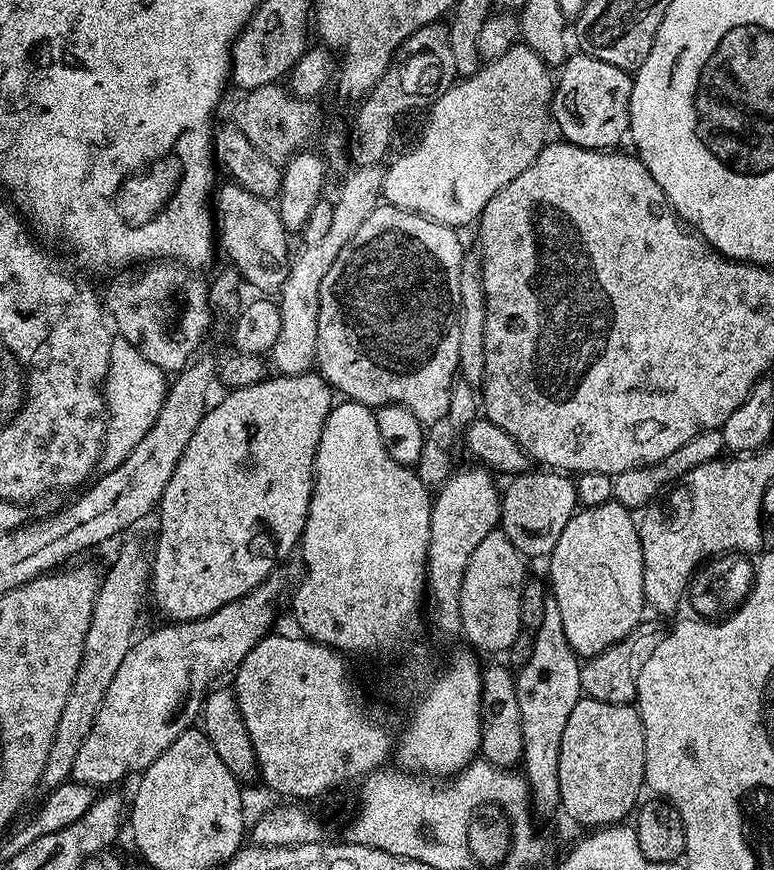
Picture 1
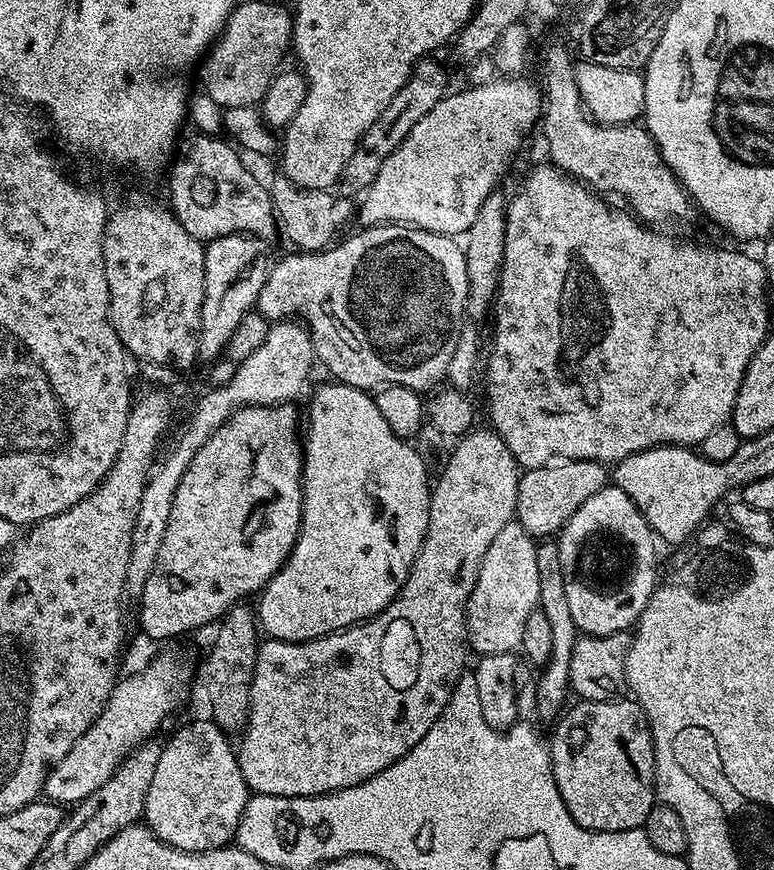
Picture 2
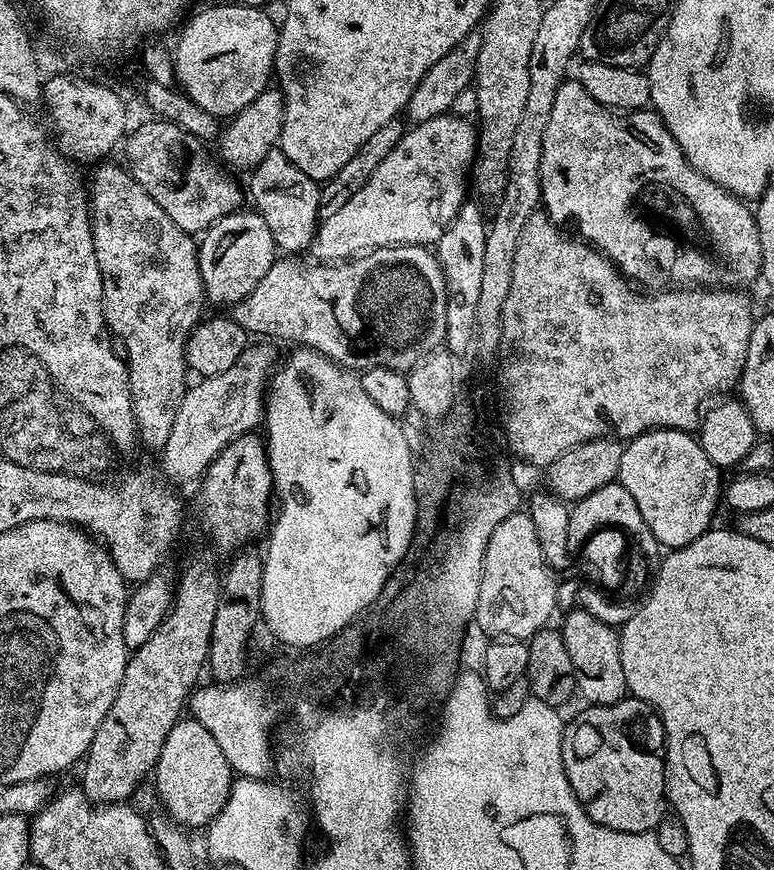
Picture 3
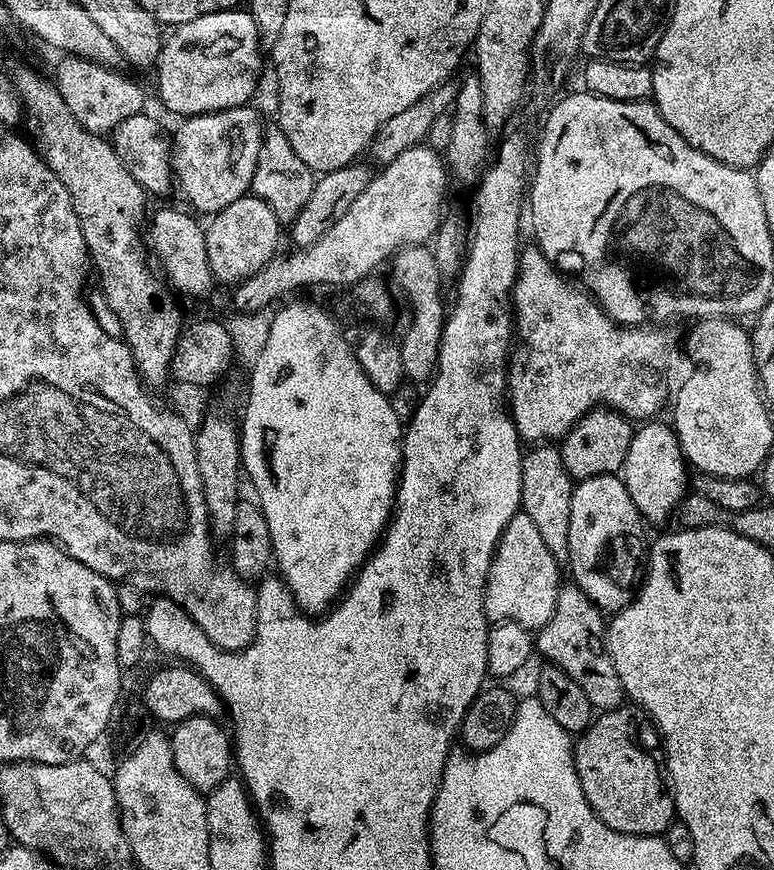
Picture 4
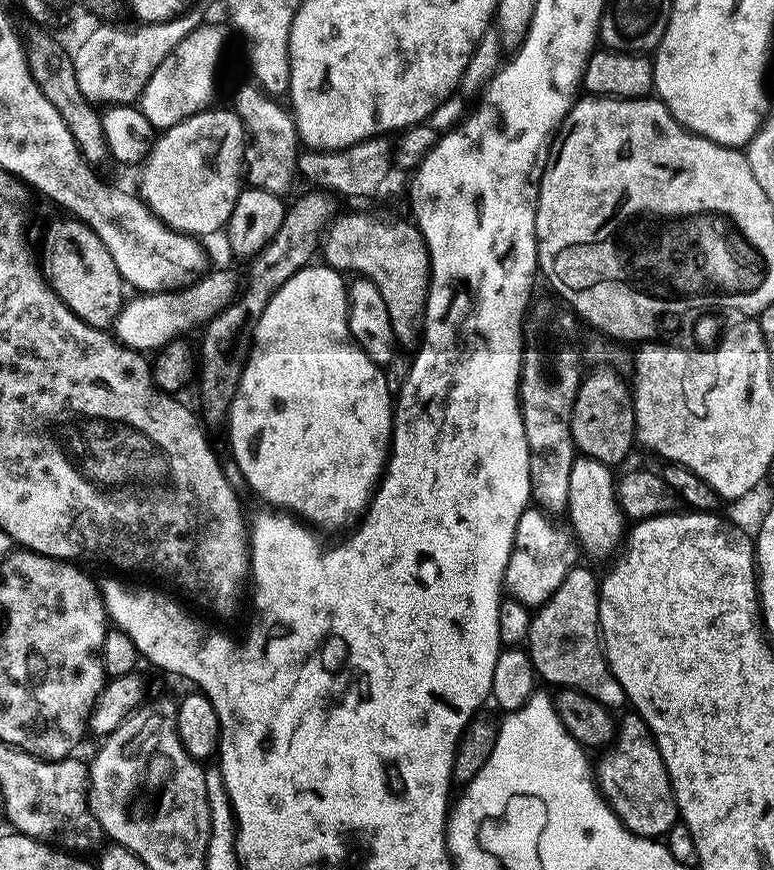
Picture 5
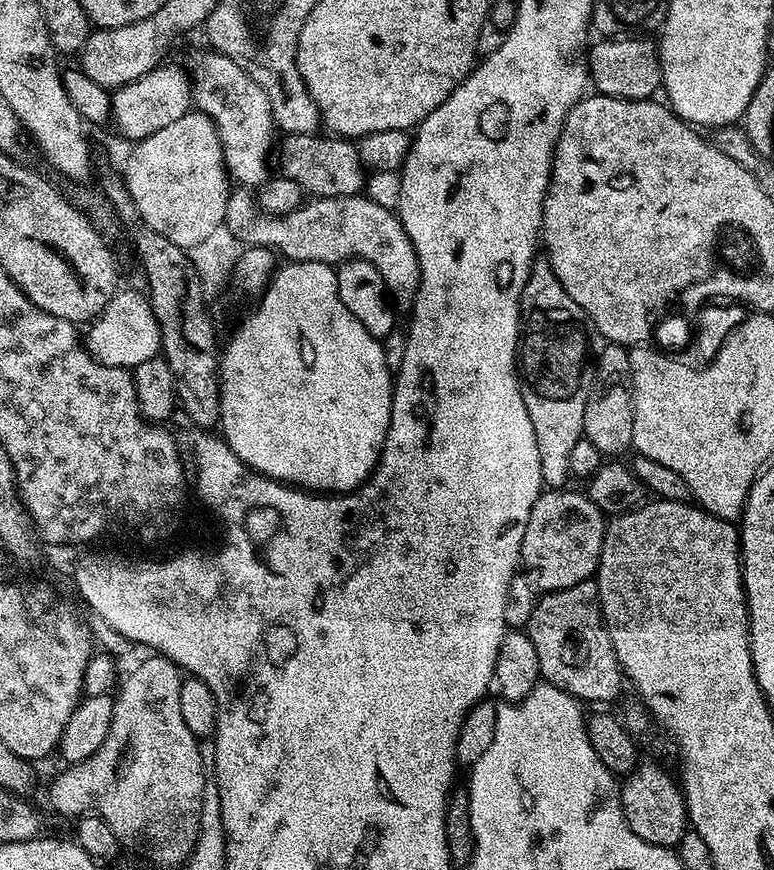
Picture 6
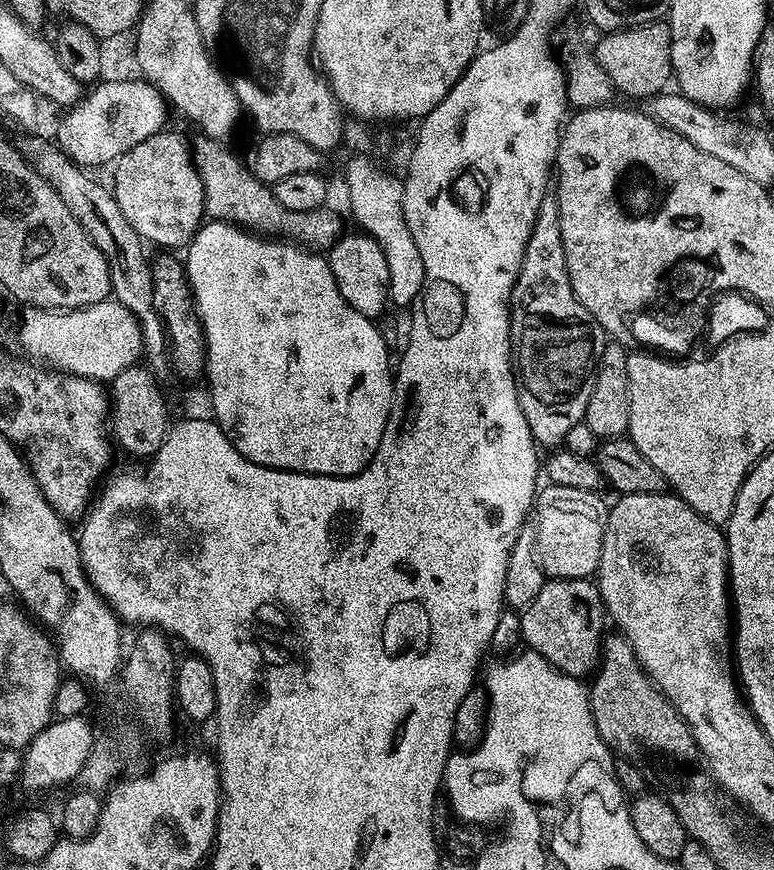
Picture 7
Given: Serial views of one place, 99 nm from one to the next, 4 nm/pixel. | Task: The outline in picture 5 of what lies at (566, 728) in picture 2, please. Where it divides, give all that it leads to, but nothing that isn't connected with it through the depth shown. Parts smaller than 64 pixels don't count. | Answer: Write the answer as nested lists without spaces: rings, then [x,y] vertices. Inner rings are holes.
[[[629,714],[624,721],[620,720],[615,740],[604,754],[600,765],[595,765],[594,779],[616,817],[635,836],[667,837],[668,831],[678,823],[676,791],[672,789],[656,739],[642,717]]]

